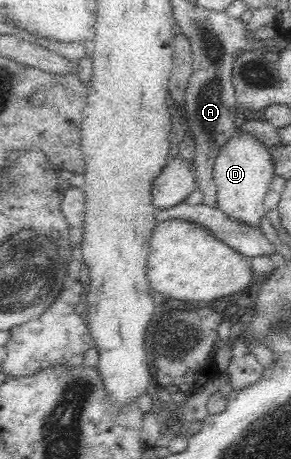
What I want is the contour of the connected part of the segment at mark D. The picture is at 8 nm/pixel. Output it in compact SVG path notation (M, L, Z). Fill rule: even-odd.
M236 131L232 138L223 144L214 163L213 179L217 189L217 206L227 218L260 230L267 211L265 197L270 190L274 165L266 145L258 142L250 133Z

